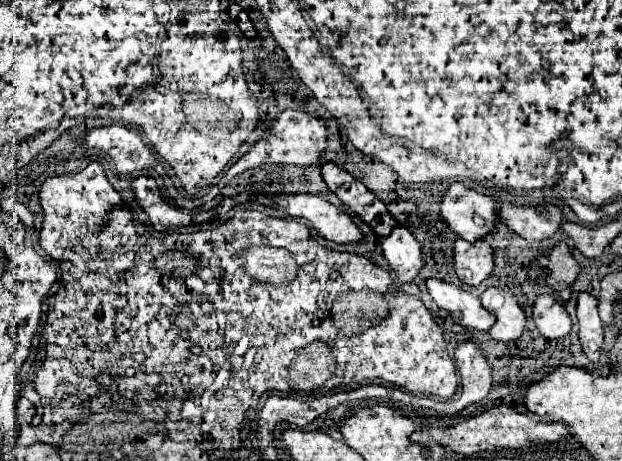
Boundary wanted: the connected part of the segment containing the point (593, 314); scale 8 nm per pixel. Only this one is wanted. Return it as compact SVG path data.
M580 292L578 304L576 304L578 338L584 348L584 354L592 362L600 358L600 344L602 344L602 334L604 334L604 324L600 322L596 304L598 300L594 296L590 296L588 292Z

